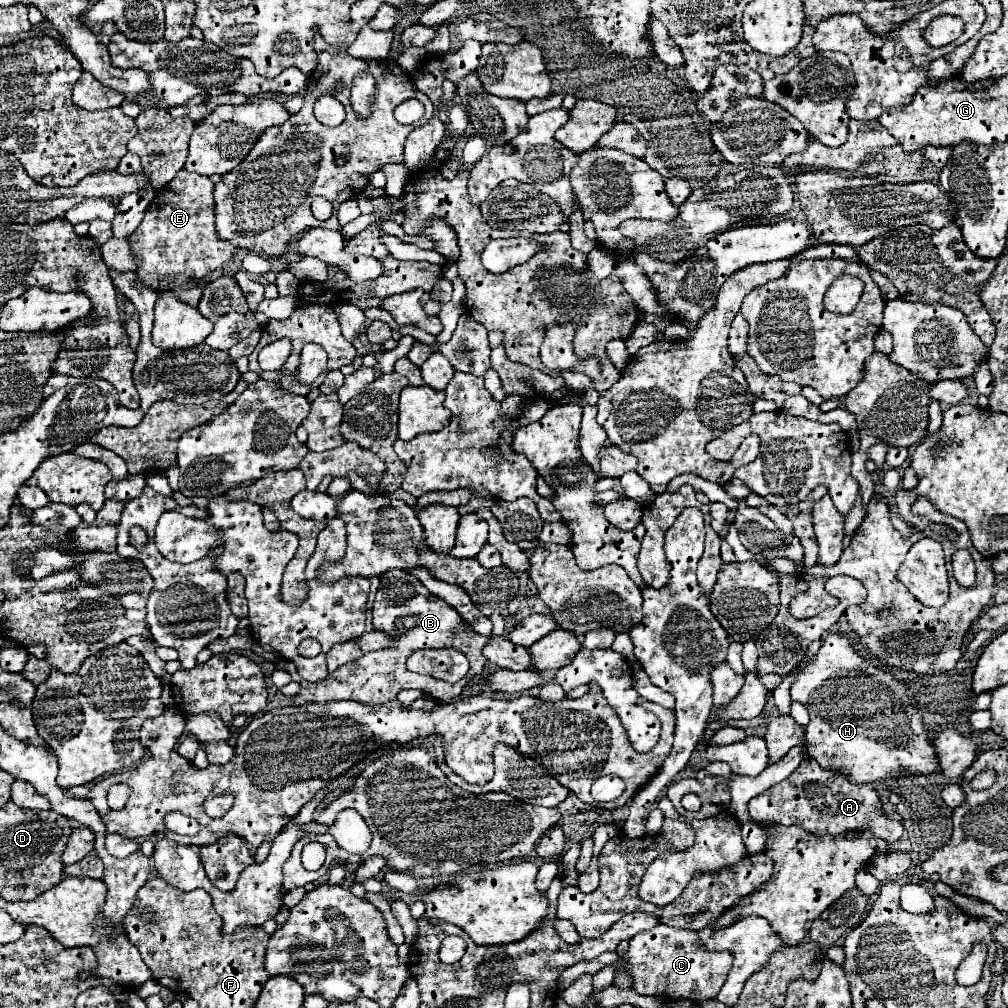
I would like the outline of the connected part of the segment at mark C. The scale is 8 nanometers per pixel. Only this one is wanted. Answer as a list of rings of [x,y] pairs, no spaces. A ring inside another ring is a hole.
[[[656,925],[650,931],[642,931],[630,939],[628,967],[632,971],[634,989],[640,995],[654,995],[664,999],[686,997],[690,1001],[714,999],[726,981],[732,967],[732,953],[728,951],[706,951],[698,941],[696,933],[686,929],[676,929],[670,925]]]

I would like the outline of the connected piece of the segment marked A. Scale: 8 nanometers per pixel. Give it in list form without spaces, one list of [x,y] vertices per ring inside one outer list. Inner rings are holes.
[[[804,759],[788,779],[750,799],[748,811],[756,823],[768,821],[780,825],[800,825],[802,829],[808,829],[816,835],[840,835],[848,829],[868,829],[890,843],[898,841],[902,835],[902,825],[880,813],[882,799],[876,789],[870,785],[852,785],[844,781],[842,775],[822,769],[812,759]]]

